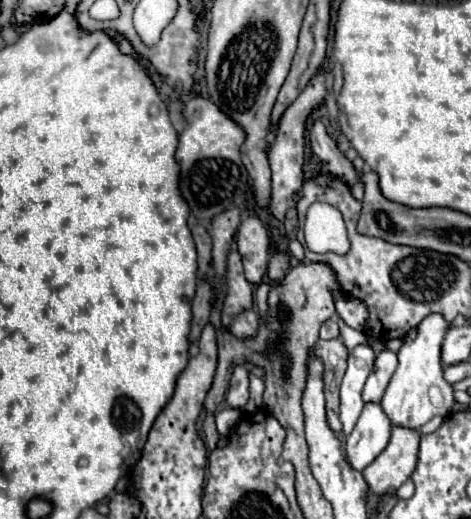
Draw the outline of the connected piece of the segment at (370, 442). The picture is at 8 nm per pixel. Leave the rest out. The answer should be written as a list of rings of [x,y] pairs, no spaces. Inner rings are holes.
[[[365,404],[355,430],[347,436],[345,454],[353,470],[367,468],[387,446],[391,436],[391,422],[379,404]]]

